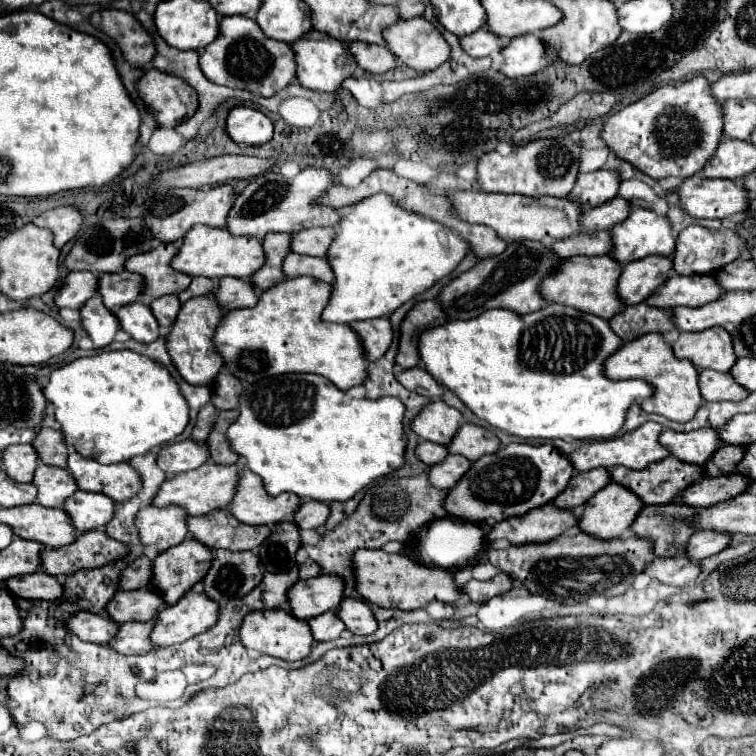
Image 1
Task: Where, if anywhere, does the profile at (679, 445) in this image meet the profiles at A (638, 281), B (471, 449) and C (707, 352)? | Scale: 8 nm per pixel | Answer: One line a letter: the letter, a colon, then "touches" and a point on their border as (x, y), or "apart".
A: apart
B: apart
C: apart

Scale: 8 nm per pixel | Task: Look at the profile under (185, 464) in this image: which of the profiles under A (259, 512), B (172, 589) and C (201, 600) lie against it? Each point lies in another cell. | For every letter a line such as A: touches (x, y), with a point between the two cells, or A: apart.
A: apart
B: apart
C: apart

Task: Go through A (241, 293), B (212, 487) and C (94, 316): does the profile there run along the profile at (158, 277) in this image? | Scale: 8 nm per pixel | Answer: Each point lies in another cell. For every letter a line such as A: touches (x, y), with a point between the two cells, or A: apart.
A: apart
B: apart
C: apart

